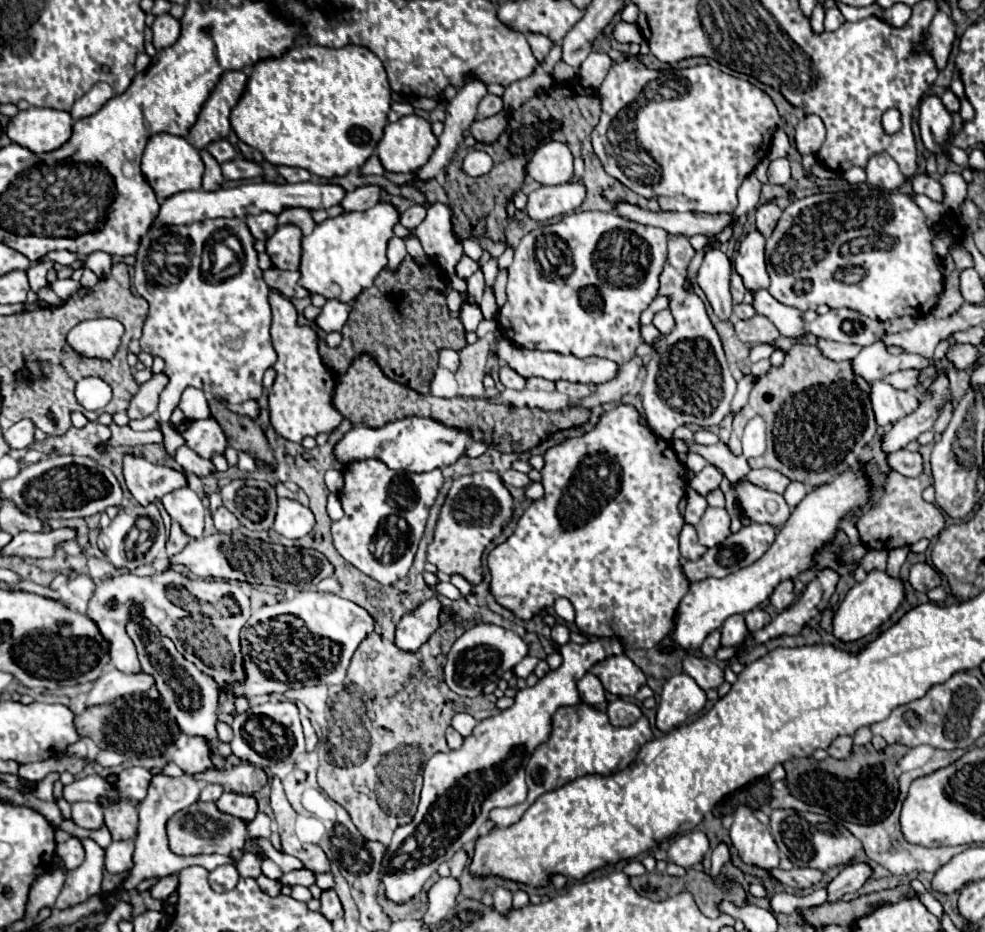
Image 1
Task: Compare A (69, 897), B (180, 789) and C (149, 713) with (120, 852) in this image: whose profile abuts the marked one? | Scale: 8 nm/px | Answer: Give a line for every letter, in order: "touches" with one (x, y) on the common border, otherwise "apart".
A: touches (103, 859)
B: touches (133, 857)
C: apart

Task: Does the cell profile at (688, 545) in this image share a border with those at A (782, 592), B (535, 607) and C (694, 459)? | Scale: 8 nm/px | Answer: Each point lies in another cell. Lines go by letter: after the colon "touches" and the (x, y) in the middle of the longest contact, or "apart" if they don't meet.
A: apart
B: touches (678, 539)
C: apart

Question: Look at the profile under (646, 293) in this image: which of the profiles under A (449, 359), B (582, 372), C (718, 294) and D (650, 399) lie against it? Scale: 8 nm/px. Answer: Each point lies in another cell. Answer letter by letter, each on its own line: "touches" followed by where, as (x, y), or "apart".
A: apart
B: touches (556, 351)
C: apart
D: touches (663, 266)

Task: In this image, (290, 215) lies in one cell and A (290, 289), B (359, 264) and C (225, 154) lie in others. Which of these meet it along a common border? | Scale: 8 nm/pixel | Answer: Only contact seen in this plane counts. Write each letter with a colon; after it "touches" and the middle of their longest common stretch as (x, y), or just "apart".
A: apart
B: touches (311, 232)
C: apart

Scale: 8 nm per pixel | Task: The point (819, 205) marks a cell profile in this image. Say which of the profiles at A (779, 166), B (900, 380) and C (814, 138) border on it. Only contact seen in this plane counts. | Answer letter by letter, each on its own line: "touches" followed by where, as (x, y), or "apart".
A: apart
B: apart
C: apart

